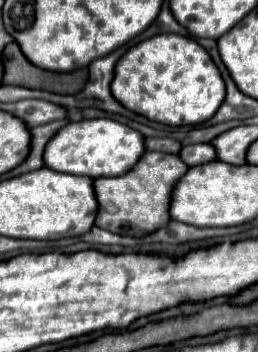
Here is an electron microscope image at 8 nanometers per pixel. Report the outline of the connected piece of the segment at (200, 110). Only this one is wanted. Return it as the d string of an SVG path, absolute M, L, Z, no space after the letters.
M156 34L132 46L118 60L112 94L124 108L148 120L192 127L210 120L218 110L224 98L224 80L210 54L196 40L180 34Z

